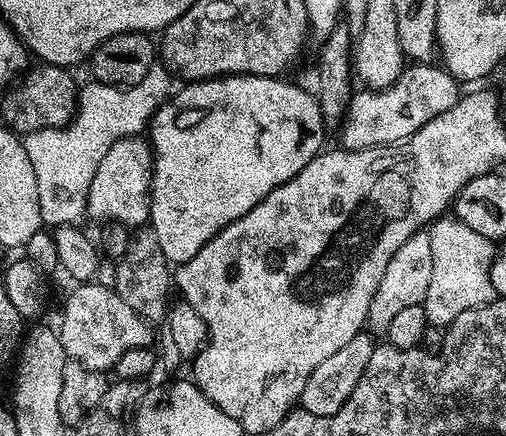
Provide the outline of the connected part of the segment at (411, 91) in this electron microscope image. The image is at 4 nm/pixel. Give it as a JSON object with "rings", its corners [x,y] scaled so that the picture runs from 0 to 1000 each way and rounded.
{"rings":[[[858,142],[812,144],[794,158],[789,179],[765,202],[702,209],[692,222],[692,250],[672,296],[674,337],[692,344],[753,339],[757,330],[787,330],[804,321],[830,289],[838,289],[862,261],[893,252],[909,225],[907,186],[879,154]]]}

